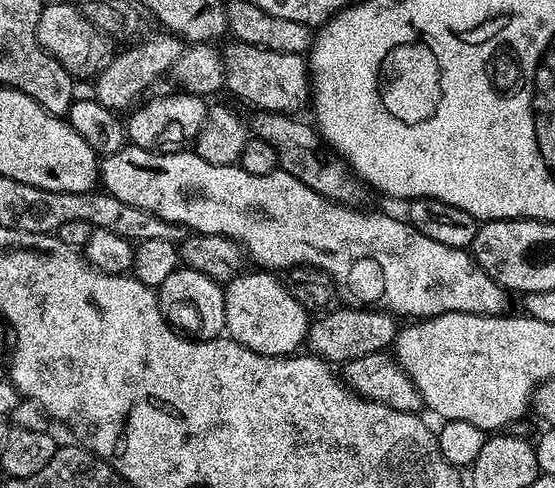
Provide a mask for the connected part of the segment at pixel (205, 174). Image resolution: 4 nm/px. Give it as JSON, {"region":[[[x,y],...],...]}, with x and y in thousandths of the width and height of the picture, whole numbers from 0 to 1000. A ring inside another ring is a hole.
{"region":[[[225,299],[182,330],[180,377],[216,414],[231,414],[312,459],[330,459],[344,477],[400,482],[420,492],[474,551],[571,549],[595,568],[607,613],[632,631],[686,635],[717,652],[773,652],[802,639],[903,648],[914,637],[914,592],[903,590],[841,510],[778,496],[778,488],[742,465],[737,449],[715,451],[688,434],[652,436],[645,426],[631,426],[638,422],[629,416],[598,412],[506,348],[481,361],[447,357],[429,336],[382,340],[346,307],[272,311],[268,303]]]}

